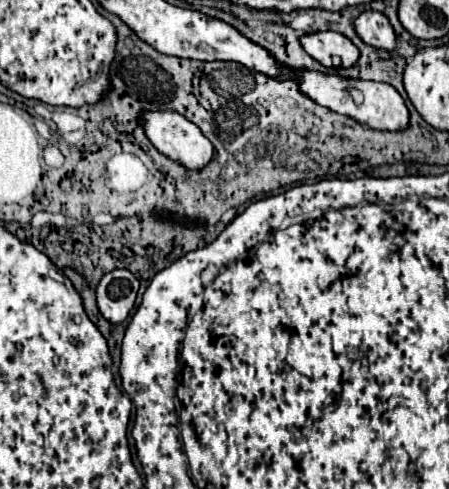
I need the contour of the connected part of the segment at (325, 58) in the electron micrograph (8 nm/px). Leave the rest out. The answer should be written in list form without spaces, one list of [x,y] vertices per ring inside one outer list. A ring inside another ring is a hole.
[[[337,32],[305,34],[301,38],[301,46],[305,48],[305,52],[311,58],[319,60],[327,68],[331,68],[331,66],[351,68],[359,60],[359,48],[349,38],[345,38],[343,34],[337,34]]]

